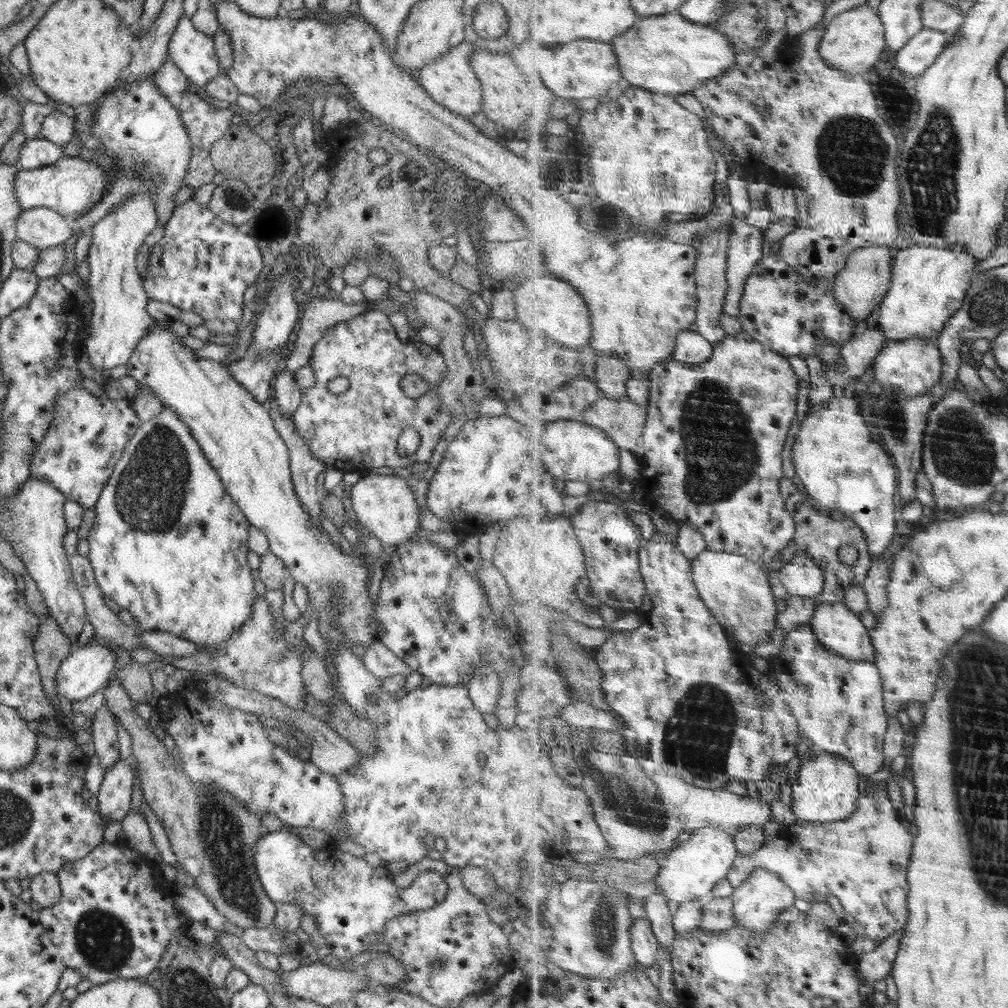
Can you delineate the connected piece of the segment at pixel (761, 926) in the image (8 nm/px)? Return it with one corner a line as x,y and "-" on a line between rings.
760,867
760,870
754,871
750,879
748,879
740,888
735,889
733,894
736,906
734,906
738,926
744,926
755,934
763,934
779,923
778,916
788,908
794,906
796,902
796,891
784,881
783,876
778,873

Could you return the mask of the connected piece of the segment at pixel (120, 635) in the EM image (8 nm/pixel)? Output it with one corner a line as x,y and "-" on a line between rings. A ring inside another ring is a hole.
74,553
72,557
69,557
69,563
74,583
83,598
88,620
92,623
95,634
102,636
106,642
122,646
130,652
138,647
144,647
136,630
126,625
118,617
118,613
106,605
104,593
101,592
94,578
94,569
90,559

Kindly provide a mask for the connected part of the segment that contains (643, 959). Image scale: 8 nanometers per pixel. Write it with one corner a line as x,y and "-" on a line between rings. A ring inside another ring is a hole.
636,919
633,928
632,939
637,959
647,968
652,968
658,962
661,944
655,934
651,921
648,919

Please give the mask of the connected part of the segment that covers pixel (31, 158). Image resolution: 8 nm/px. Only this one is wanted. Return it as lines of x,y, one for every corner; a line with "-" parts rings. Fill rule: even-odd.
48,139
25,140
20,148
18,164
24,169
33,169
44,165
54,164
62,158
62,146
50,142

